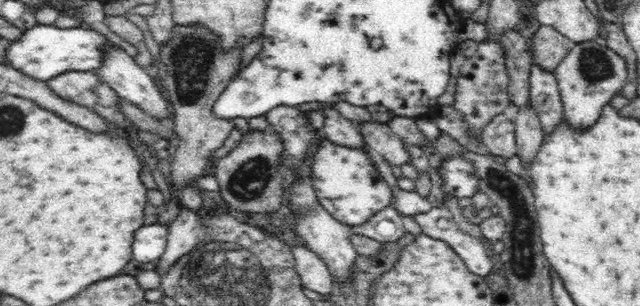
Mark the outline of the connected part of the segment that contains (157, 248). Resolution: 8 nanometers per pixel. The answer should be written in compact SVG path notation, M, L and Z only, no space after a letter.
M154 223L150 226L142 226L134 234L134 260L140 262L158 261L164 252L167 243L168 225Z

